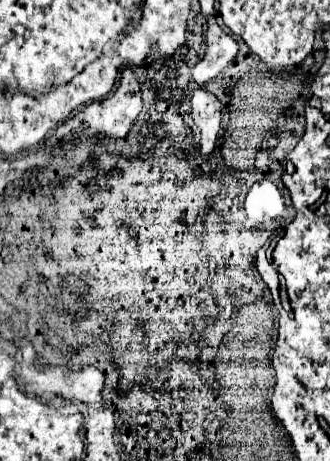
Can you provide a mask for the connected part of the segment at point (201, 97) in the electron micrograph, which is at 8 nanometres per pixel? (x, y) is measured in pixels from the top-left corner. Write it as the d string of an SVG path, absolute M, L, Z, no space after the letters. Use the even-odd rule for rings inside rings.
M198 88L192 94L192 120L200 128L202 142L200 142L200 152L202 158L210 158L216 146L218 130L220 130L220 120L222 120L222 102L212 94L202 88Z

